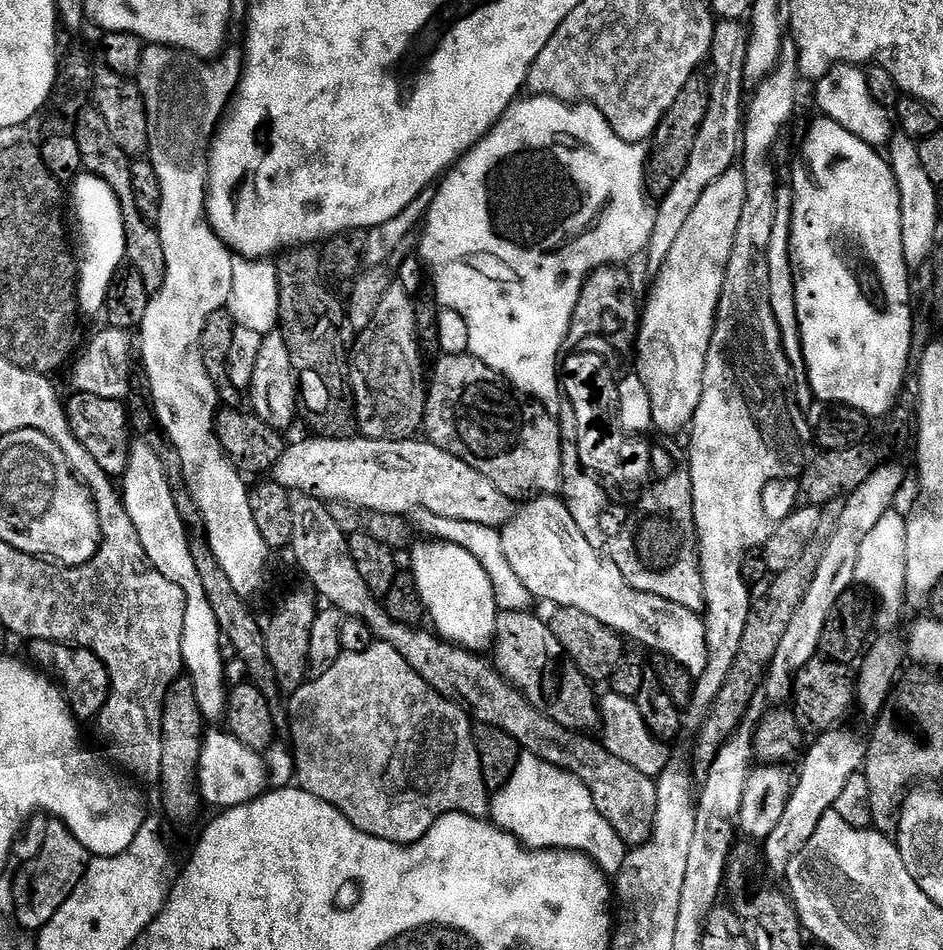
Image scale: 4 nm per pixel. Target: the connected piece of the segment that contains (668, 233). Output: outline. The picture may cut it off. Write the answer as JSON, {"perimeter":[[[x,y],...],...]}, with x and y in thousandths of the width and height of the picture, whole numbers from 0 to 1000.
{"perimeter":[[[765,20],[756,28],[755,47],[751,54],[750,66],[755,67],[753,77],[754,105],[743,132],[740,133],[739,143],[736,145],[735,158],[732,160],[731,171],[717,188],[707,195],[708,203],[704,212],[699,212],[694,242],[689,251],[688,260],[709,261],[715,259],[715,251],[719,251],[727,229],[732,229],[732,221],[740,217],[740,208],[749,204],[749,196],[753,196],[761,187],[766,187],[772,177],[777,176],[783,168],[783,143],[776,140],[776,131],[772,127],[772,109],[768,104],[772,101],[772,83],[776,80],[776,66],[782,66],[787,55],[787,43],[790,41],[790,31],[776,25],[775,20]]]}

